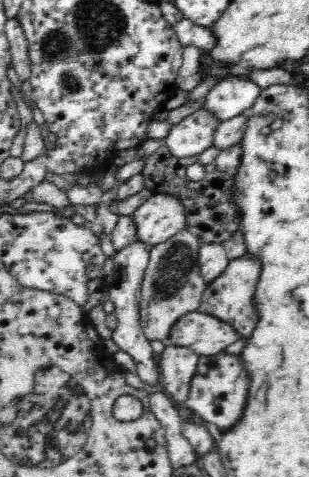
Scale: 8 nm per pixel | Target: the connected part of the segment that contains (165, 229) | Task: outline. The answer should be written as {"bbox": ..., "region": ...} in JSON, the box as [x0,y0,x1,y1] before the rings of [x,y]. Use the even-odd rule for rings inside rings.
{"bbox":[132,194,184,248],"region":[[[167,194],[153,195],[132,211],[136,239],[152,248],[172,238],[184,225],[180,200]]]}

